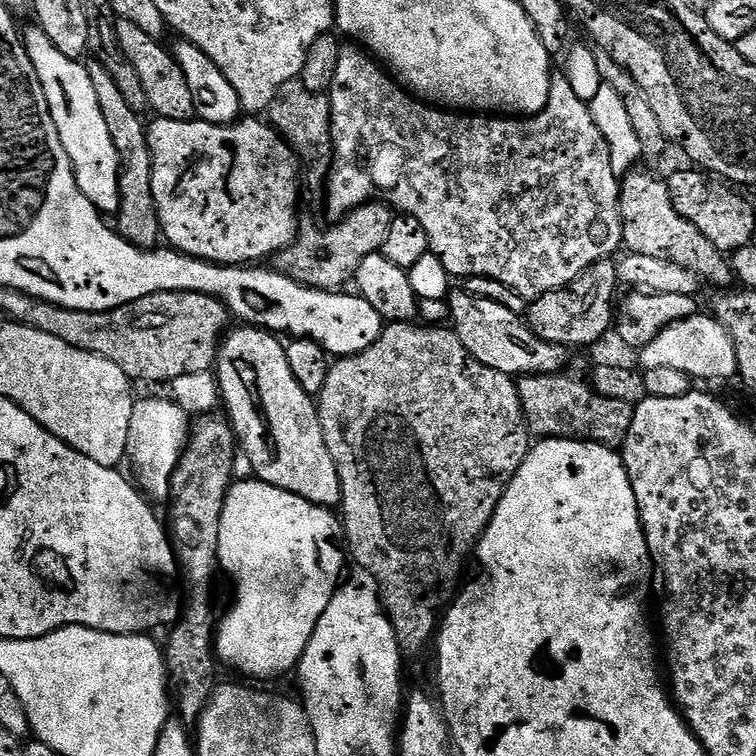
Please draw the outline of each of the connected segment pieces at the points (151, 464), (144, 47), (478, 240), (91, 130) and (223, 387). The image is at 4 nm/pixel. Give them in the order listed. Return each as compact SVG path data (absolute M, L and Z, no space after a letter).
M165 398L165 400L137 399L133 403L127 459L130 464L132 460L137 474L140 475L141 482L139 483L143 491L153 501L167 501L168 487L172 481L176 463L179 462L184 449L188 447L189 435L190 417L187 412L183 412L176 405L175 400L171 398Z
M117 19L116 33L120 43L120 52L126 54L130 66L134 66L142 87L146 89L148 107L162 120L190 120L195 117L194 98L190 95L190 86L186 86L186 74L178 66L175 55L163 48L161 41L146 34L133 22Z
M344 46L338 54L338 70L334 74L330 99L334 159L330 165L332 173L328 176L328 212L333 216L333 221L343 220L349 212L361 208L364 204L387 202L397 213L413 216L418 218L418 222L422 222L428 235L428 251L439 258L442 266L446 266L449 277L485 276L510 286L529 302L547 292L567 288L569 282L578 278L578 274L582 274L582 270L586 270L599 260L615 257L615 252L621 251L624 231L620 221L620 180L611 166L610 146L602 136L602 131L595 125L589 105L582 98L578 98L578 94L574 94L574 89L570 87L570 82L563 74L553 75L548 105L537 116L501 118L496 114L461 114L456 110L429 106L411 91L401 87L363 47Z
M38 26L24 28L24 44L34 62L34 74L42 82L58 138L72 163L78 182L78 190L90 198L90 202L102 214L114 214L120 208L120 159L118 150L110 138L110 130L102 119L98 98L94 95L94 85L90 83L87 67L80 60L66 58L50 38Z
M240 326L237 332L229 331L223 337L214 365L223 411L236 434L239 451L250 458L255 479L278 486L290 494L298 494L306 498L306 502L335 509L340 502L340 479L334 458L330 458L330 450L326 450L317 401L308 396L302 386L298 386L290 371L290 362L286 362L286 347L276 340L279 339L273 333L251 326Z

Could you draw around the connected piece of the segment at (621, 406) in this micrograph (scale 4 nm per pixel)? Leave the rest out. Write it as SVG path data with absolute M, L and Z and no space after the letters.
M568 370L558 373L544 373L541 376L522 376L516 380L518 398L522 402L524 422L528 431L536 438L559 438L561 440L582 440L590 444L605 444L616 450L621 447L630 430L633 405L626 402L614 402L614 398L602 398L592 389L591 383L580 376L571 376Z

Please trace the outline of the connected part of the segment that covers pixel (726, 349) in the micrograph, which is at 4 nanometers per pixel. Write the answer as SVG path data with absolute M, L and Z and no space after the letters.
M697 314L682 322L674 322L663 328L645 348L639 349L639 367L671 366L691 376L693 381L728 380L737 375L736 347L728 329L711 314Z

